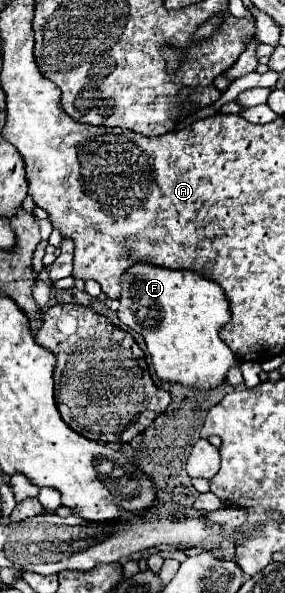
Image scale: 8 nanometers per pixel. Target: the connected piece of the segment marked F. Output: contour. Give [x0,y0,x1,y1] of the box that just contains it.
[117,262,239,390]

